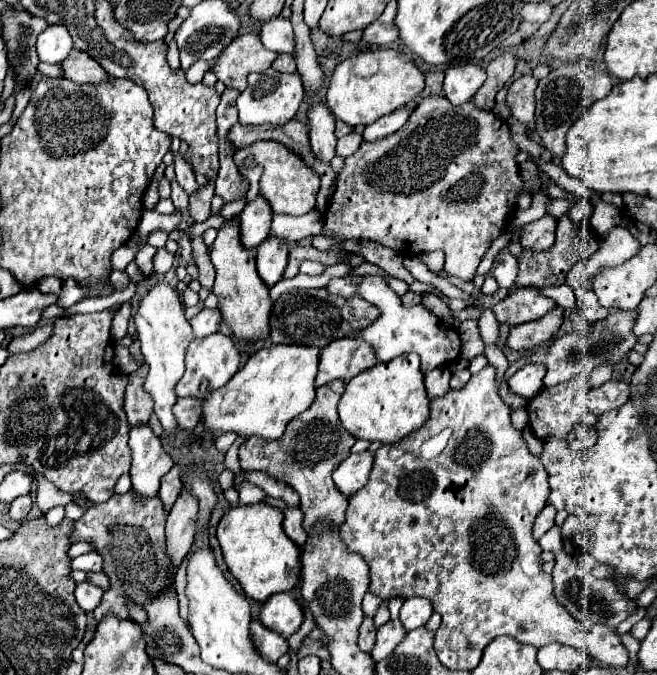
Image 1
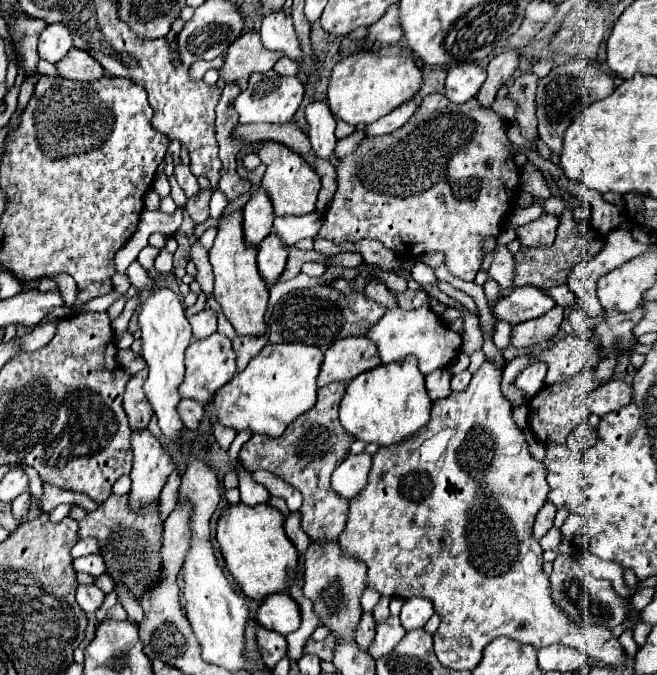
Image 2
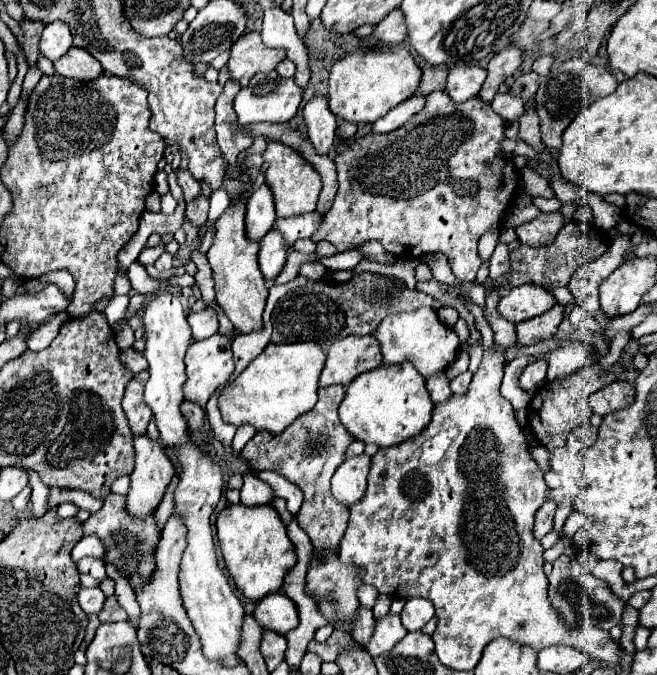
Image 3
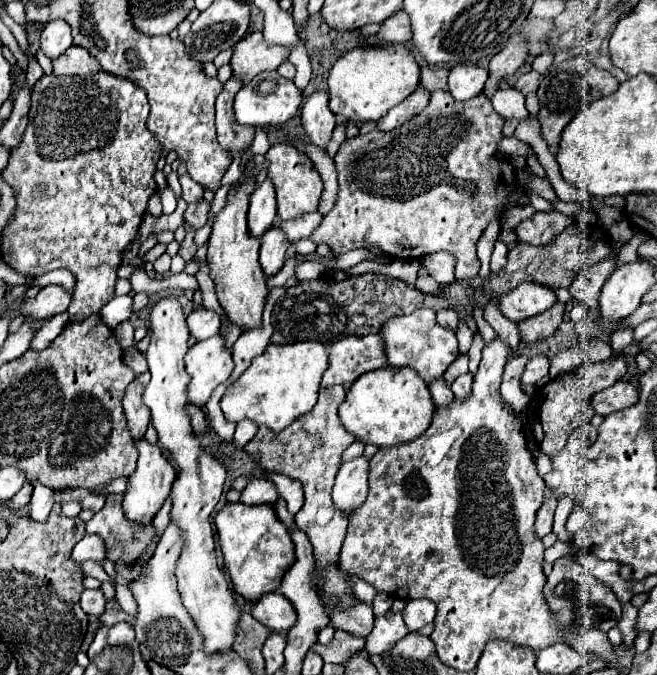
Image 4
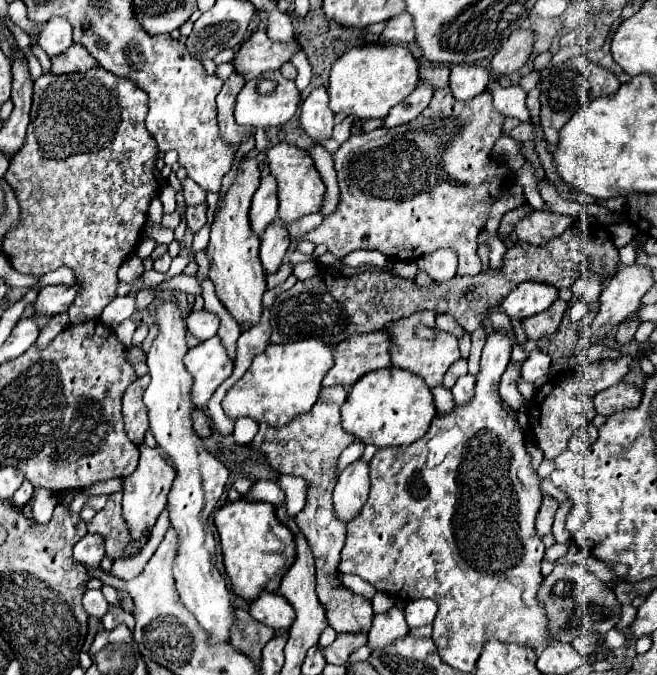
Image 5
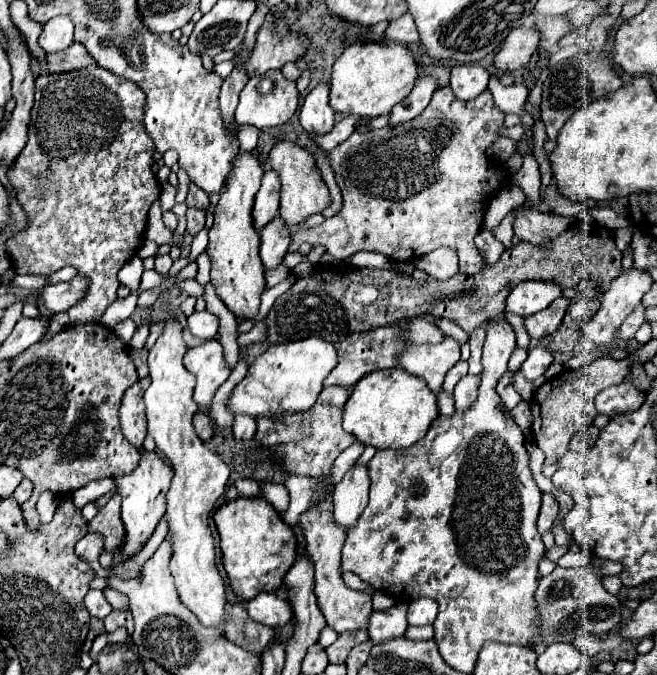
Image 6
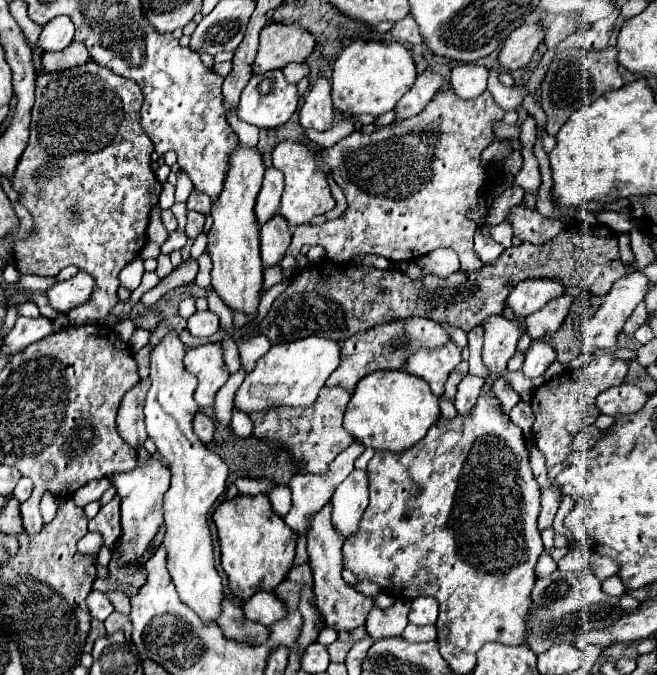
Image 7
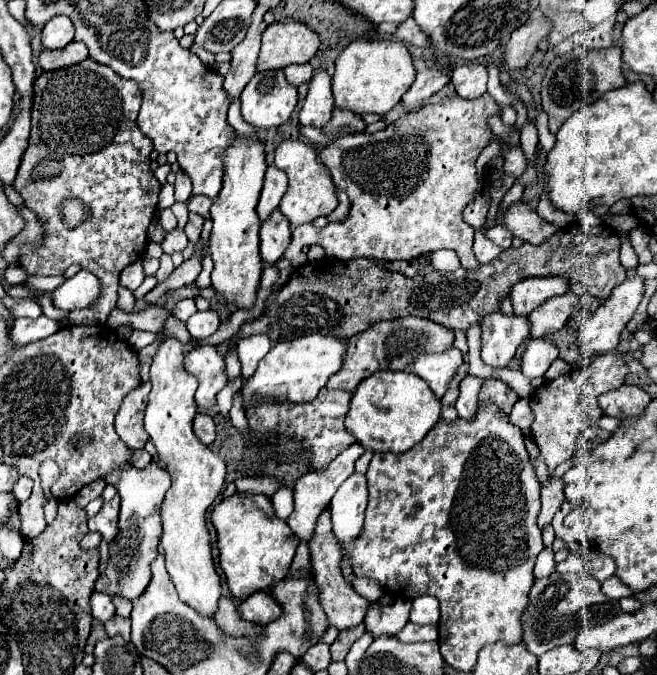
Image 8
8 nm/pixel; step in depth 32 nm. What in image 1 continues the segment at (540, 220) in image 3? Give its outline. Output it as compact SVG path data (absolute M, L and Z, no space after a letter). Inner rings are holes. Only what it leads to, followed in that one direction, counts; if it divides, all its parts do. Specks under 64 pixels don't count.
M544 216L536 222L530 222L522 228L522 248L528 250L548 250L554 244L554 232L556 232L556 220L552 216Z

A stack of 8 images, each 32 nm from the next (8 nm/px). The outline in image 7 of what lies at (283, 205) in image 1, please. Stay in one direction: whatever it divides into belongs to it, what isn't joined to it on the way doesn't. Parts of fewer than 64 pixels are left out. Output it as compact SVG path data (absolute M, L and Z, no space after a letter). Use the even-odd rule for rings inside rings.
M280 142L272 152L272 166L284 174L284 194L282 194L282 208L280 214L286 218L290 228L310 222L312 216L324 214L334 206L334 198L330 194L324 170L318 166L314 152L310 152L300 142Z

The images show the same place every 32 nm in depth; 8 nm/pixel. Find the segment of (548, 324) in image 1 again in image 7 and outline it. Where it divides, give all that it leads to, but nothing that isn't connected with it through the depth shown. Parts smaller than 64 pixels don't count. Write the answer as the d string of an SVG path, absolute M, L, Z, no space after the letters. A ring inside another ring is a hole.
M564 294L560 298L554 298L552 302L548 302L548 306L544 306L542 310L538 310L538 312L530 314L528 318L524 318L528 336L538 340L538 338L544 338L548 334L554 334L560 328L560 324L564 322L572 302L574 300Z

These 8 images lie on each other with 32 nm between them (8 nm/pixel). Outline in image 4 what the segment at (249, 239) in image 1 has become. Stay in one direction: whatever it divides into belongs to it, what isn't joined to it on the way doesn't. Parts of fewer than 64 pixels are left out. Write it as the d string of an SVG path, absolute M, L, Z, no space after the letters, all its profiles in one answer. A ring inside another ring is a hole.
M266 178L250 196L248 232L254 238L262 238L262 234L274 222L276 222L276 196L272 182Z

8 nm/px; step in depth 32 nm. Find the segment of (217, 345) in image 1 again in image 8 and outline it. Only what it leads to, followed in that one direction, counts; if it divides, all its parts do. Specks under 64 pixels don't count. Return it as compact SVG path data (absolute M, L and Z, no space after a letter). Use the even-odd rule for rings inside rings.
M212 344L192 348L184 356L184 368L198 378L196 404L206 410L216 404L216 394L226 386L226 366L218 348Z

